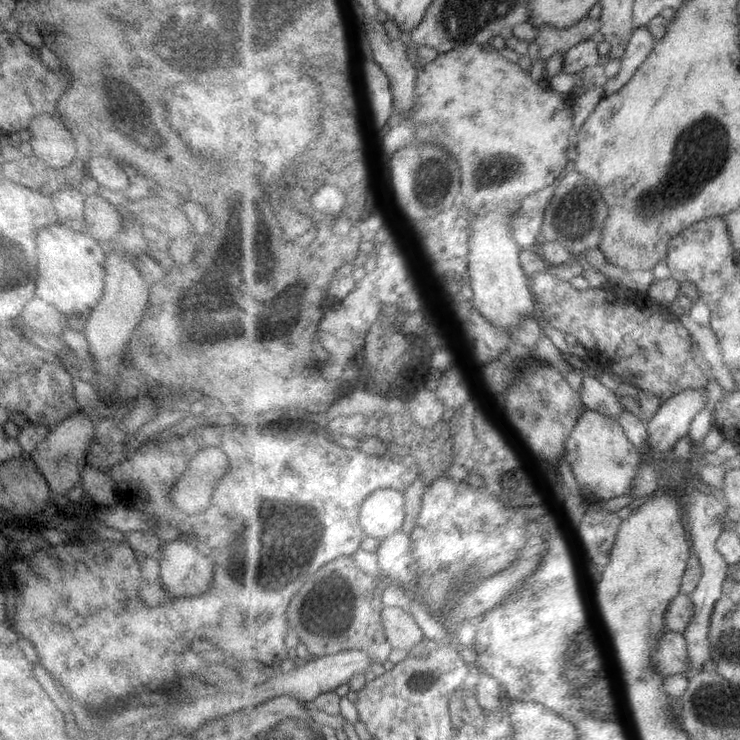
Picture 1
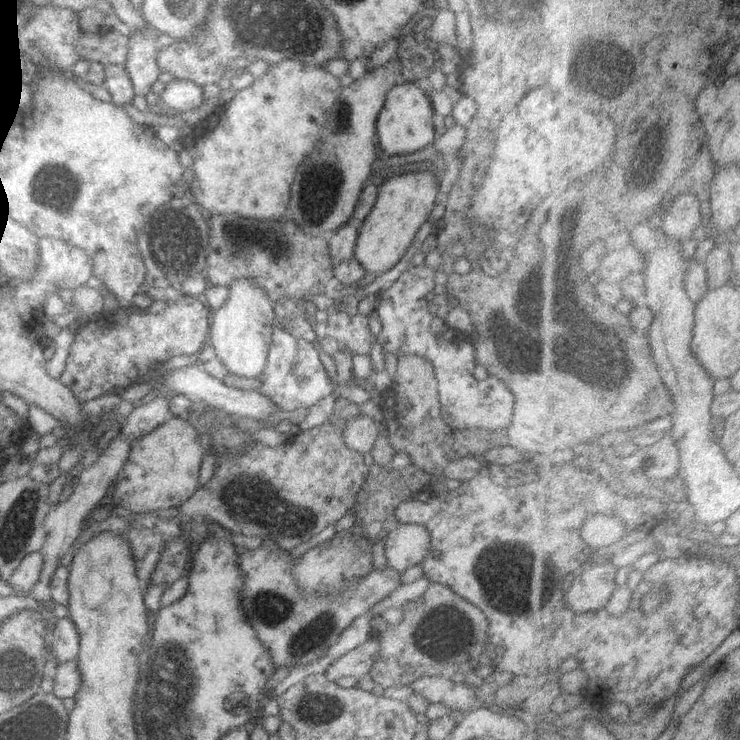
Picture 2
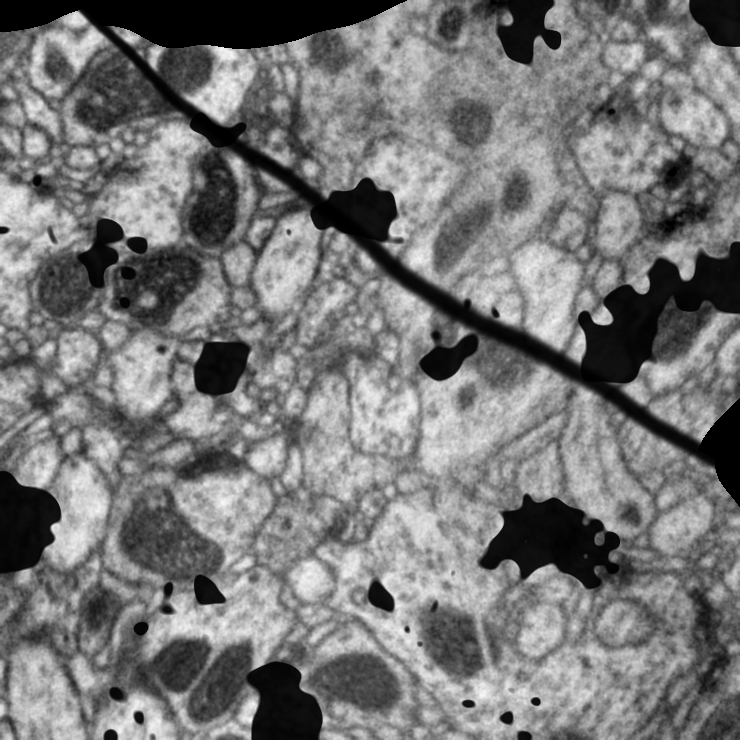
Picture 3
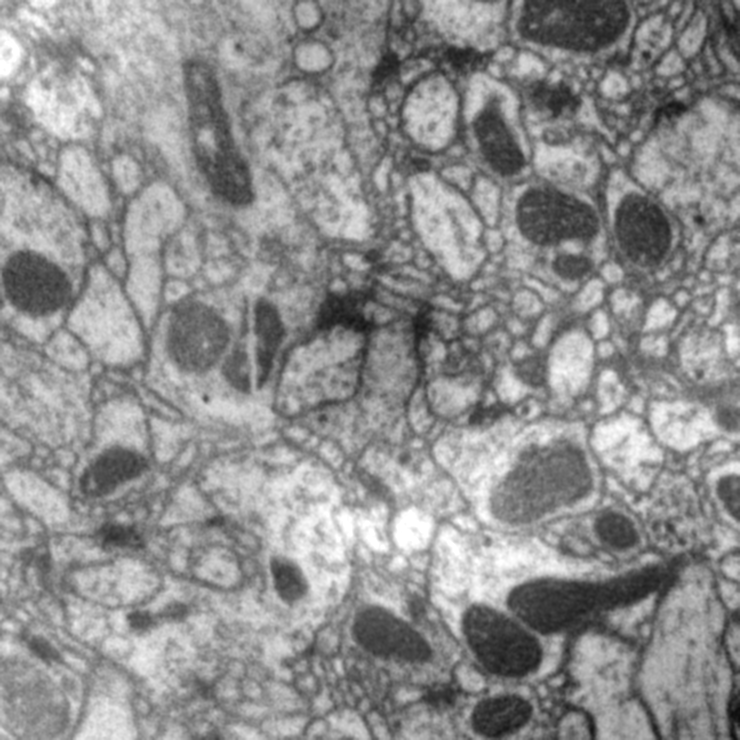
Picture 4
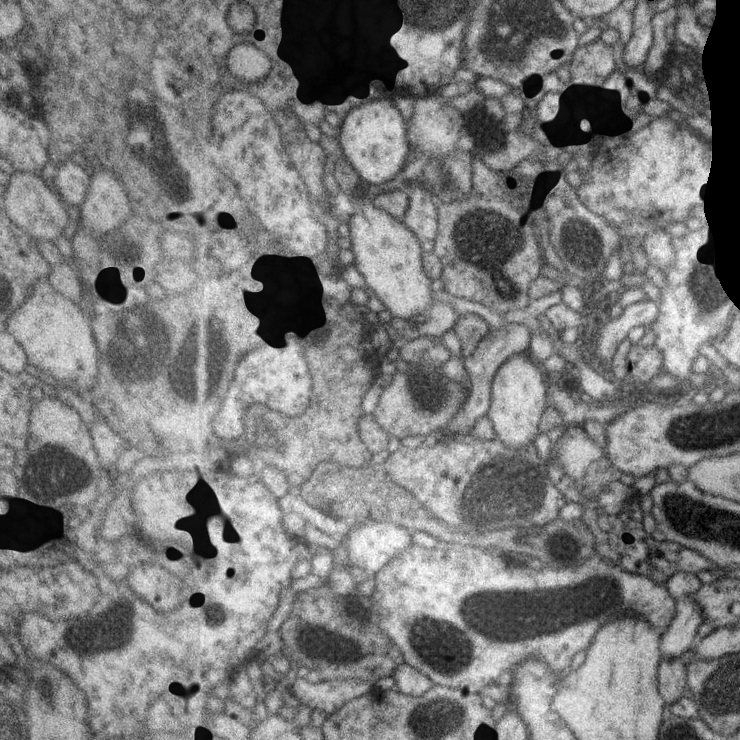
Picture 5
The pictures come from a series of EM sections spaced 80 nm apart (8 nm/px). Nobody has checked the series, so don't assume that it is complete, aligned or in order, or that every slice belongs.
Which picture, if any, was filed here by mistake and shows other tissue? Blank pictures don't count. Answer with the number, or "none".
none

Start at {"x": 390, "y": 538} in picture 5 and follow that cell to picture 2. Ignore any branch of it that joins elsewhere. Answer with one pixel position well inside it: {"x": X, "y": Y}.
{"x": 405, "y": 546}

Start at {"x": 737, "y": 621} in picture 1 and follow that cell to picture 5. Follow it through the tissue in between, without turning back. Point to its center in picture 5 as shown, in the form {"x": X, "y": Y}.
{"x": 732, "y": 692}

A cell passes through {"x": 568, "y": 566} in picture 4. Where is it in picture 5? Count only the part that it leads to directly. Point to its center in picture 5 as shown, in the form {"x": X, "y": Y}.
{"x": 459, "y": 614}

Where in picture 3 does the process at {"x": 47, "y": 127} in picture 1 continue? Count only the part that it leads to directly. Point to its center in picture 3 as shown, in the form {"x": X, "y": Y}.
{"x": 621, "y": 223}

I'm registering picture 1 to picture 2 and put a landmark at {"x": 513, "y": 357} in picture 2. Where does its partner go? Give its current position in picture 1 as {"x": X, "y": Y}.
{"x": 283, "y": 325}

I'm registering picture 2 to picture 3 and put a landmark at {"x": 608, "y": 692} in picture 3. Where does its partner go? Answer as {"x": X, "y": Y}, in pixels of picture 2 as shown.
{"x": 630, "y": 657}

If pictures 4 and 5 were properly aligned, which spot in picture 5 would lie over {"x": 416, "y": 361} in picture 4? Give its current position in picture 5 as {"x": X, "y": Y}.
{"x": 361, "y": 385}

